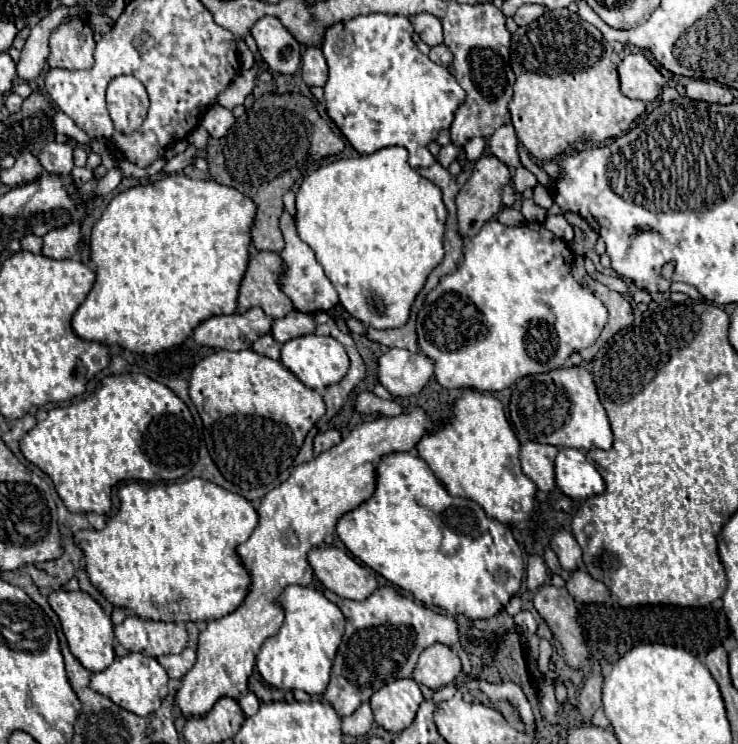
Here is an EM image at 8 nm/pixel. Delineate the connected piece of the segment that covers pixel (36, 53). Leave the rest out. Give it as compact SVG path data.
M76 2L74 6L66 6L66 4L60 4L54 12L50 12L50 16L44 16L30 32L24 48L22 48L22 58L16 66L18 70L18 78L22 80L36 80L38 74L42 72L44 64L46 64L46 58L50 54L50 48L48 48L48 38L52 34L52 30L56 30L66 18L82 18L86 20L88 18L88 12L84 10L84 4L82 2Z

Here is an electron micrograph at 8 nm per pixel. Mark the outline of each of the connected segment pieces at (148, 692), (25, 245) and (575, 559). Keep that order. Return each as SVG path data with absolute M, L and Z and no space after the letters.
M130 652L122 658L116 656L114 662L106 670L92 674L90 688L94 692L100 692L102 696L110 698L114 704L118 704L118 706L122 706L138 716L148 716L148 714L156 712L168 696L168 674L158 664L156 658Z
M34 234L24 236L22 238L22 250L28 250L28 252L38 254L42 250L42 238L40 236L34 236Z
M556 532L552 538L552 548L564 570L574 572L576 568L582 568L582 550L570 532Z

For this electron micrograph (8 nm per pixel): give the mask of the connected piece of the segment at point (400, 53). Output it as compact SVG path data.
M396 14L356 16L340 26L334 24L328 28L322 46L330 68L330 78L324 86L324 100L328 116L358 154L366 156L388 146L404 146L410 152L410 166L426 168L436 162L428 150L428 144L438 138L440 130L450 128L456 110L464 102L464 90L448 72L448 68L434 64L416 48L412 34L414 26L410 18Z

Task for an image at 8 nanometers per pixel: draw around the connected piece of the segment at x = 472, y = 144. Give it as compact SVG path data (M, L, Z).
M473 138L463 147L465 155L469 161L478 160L485 149L486 143L483 138Z

